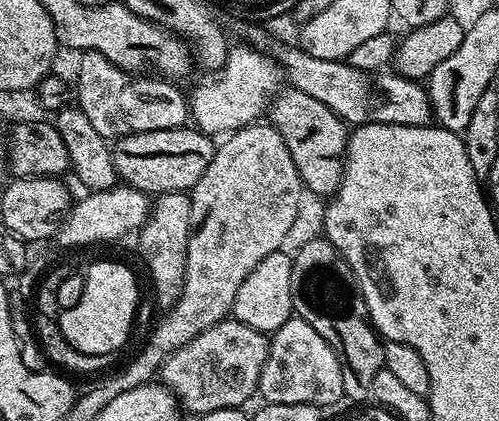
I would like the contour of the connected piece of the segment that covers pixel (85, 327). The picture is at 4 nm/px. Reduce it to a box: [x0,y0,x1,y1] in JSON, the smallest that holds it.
[56,259,137,354]

